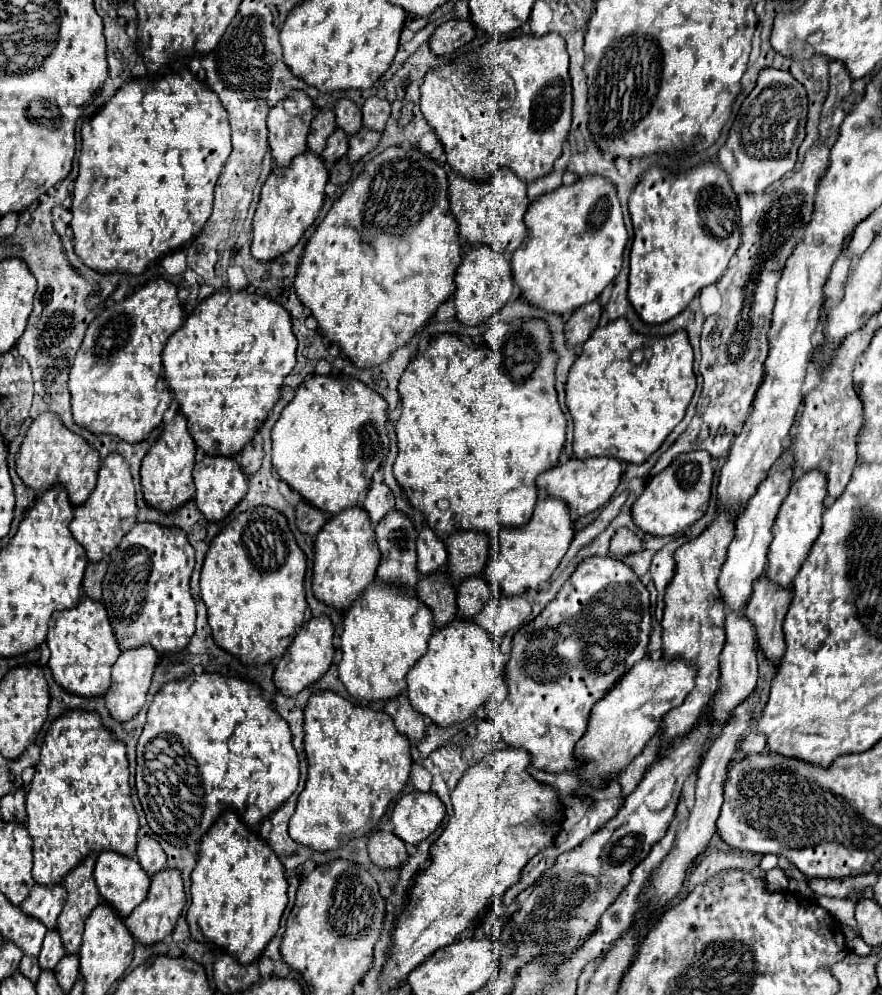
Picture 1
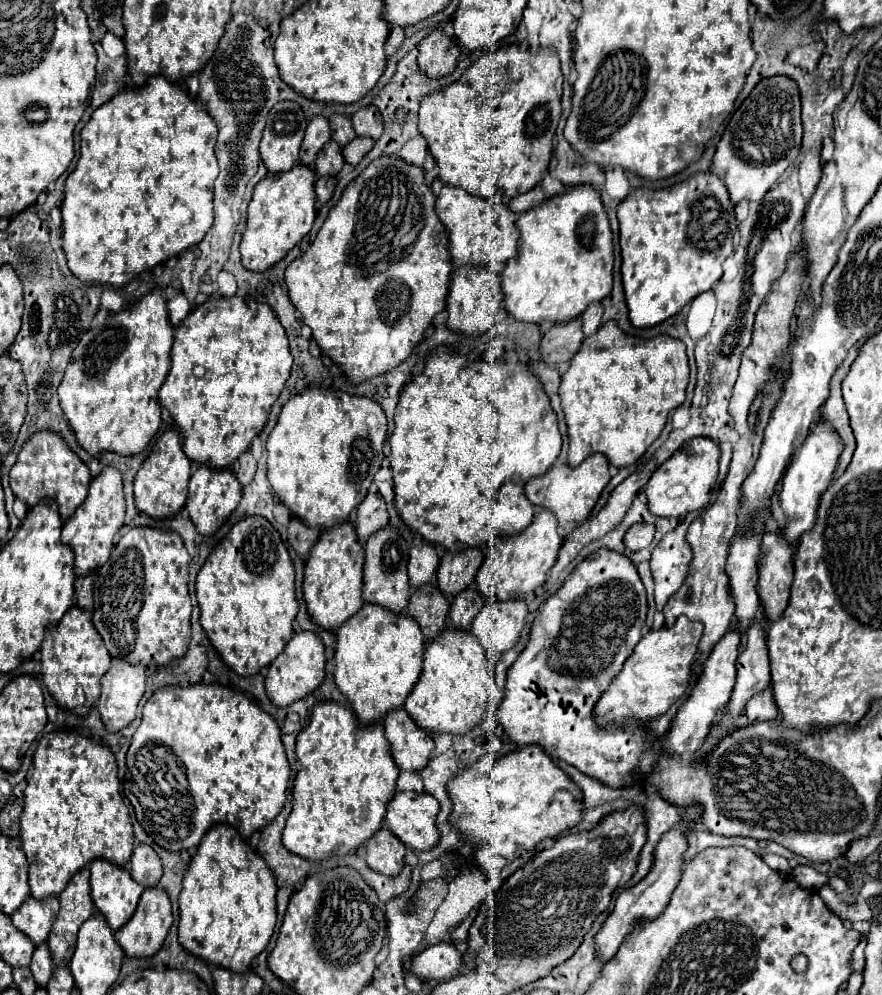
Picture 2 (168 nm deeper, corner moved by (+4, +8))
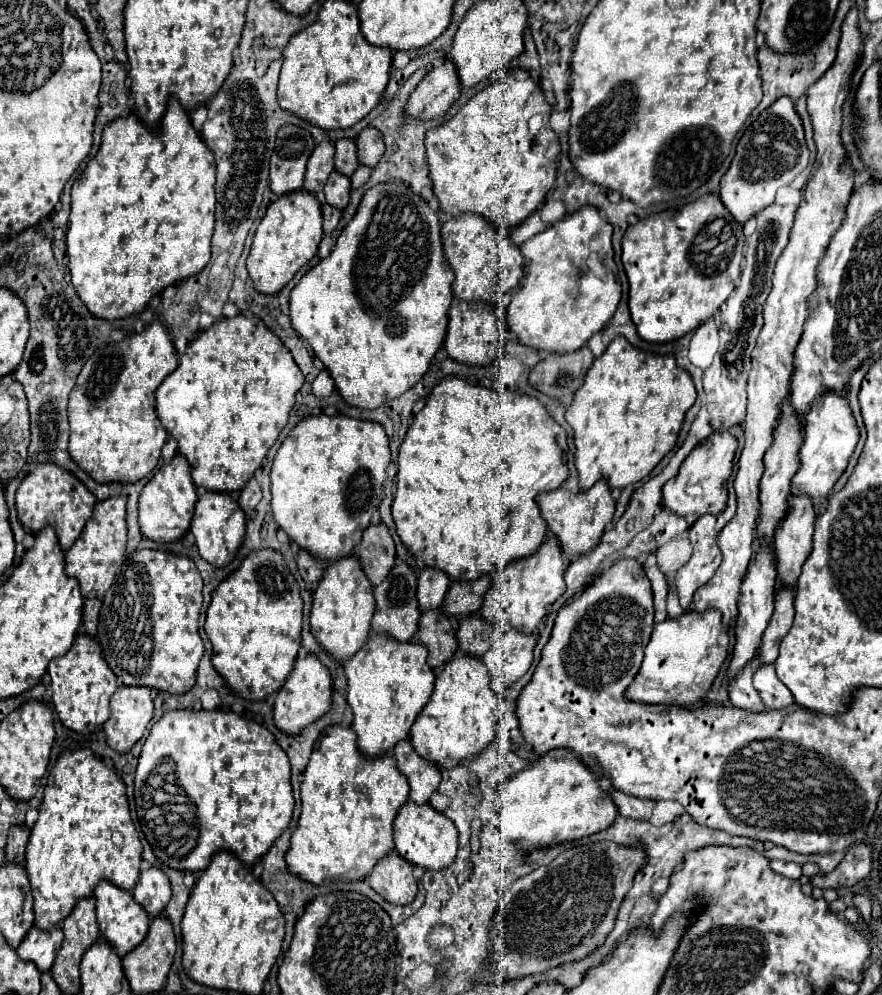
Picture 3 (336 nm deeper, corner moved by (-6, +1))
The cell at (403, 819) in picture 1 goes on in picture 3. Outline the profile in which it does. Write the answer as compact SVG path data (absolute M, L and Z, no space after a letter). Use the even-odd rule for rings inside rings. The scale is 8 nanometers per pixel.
M406 802L400 808L394 820L394 850L398 852L398 856L424 870L444 870L454 862L456 848L458 848L456 826L444 814L434 810L430 804L418 806L414 802Z

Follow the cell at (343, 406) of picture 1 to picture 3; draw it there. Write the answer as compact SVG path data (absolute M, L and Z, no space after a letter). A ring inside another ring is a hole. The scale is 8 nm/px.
M310 416L302 420L282 442L274 456L270 470L272 480L272 514L280 530L298 544L300 550L310 552L316 560L336 562L352 556L362 532L368 528L374 510L380 504L382 486L386 480L386 468L390 464L390 450L386 432L378 422L354 420L348 416Z

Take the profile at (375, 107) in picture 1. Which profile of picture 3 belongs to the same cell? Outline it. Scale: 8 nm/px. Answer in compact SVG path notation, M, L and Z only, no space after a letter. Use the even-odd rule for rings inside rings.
M364 128L360 136L356 138L356 152L358 152L358 162L366 164L368 168L376 168L378 160L384 154L384 140L382 134L376 128Z

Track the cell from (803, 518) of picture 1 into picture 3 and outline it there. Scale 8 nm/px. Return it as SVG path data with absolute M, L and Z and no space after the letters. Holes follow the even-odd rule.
M830 392L830 396L818 396L810 416L806 416L806 438L800 448L800 470L792 478L792 494L804 494L820 504L828 498L834 482L846 470L848 460L858 444L858 426L852 416L848 396L842 392Z

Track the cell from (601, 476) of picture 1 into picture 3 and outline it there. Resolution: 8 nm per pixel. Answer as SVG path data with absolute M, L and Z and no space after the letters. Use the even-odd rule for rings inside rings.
M604 480L596 482L588 492L570 494L570 490L558 488L558 490L540 494L538 506L544 522L548 524L550 534L558 538L564 554L592 552L598 546L602 532L606 530L606 524L612 522L612 514L614 514L614 498L610 496L610 488Z

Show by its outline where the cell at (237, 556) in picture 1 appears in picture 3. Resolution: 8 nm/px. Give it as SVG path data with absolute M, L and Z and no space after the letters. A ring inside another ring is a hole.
M274 550L252 552L242 566L230 574L212 594L210 608L206 612L206 634L212 642L212 666L224 678L226 686L246 700L266 700L278 692L292 672L294 660L300 650L302 628L302 598L298 584L288 570L284 556Z

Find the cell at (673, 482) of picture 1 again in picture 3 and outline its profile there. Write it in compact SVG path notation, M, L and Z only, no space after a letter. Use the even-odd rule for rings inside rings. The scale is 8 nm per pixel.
M714 432L706 440L702 440L702 444L698 444L684 460L678 476L664 484L664 504L678 516L702 516L722 512L728 502L726 484L732 474L736 448L738 440L730 432Z

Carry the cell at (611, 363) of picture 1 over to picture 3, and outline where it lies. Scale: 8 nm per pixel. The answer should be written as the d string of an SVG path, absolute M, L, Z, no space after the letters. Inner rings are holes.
M618 336L610 342L610 346L604 350L602 356L598 356L594 360L594 364L590 366L588 374L586 374L586 380L582 384L582 388L574 394L574 400L572 404L566 408L566 422L570 424L572 432L574 432L574 446L576 446L576 452L574 452L574 464L578 468L578 486L582 492L586 492L588 488L592 488L598 480L606 480L610 488L626 488L630 484L636 484L640 482L642 478L646 478L654 468L656 464L676 446L676 438L678 438L678 432L682 428L682 422L684 422L684 414L688 408L692 408L692 404L696 402L696 388L694 388L694 382L690 378L688 372L684 372L682 368L678 368L674 356L658 356L658 354L650 354L650 352L644 352L644 350L638 350L634 348L626 338Z

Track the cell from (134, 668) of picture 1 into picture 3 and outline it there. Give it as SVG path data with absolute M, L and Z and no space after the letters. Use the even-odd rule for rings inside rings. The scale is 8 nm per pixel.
M120 686L110 700L110 710L110 718L104 722L106 742L118 754L126 754L144 736L152 720L152 692L148 688Z

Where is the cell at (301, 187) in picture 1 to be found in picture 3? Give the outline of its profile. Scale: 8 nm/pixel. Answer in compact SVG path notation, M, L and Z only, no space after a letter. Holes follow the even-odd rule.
M304 190L290 192L272 202L256 228L254 242L250 248L250 256L246 260L246 268L254 288L260 294L278 294L294 274L308 264L322 240L322 206L316 196L310 196Z

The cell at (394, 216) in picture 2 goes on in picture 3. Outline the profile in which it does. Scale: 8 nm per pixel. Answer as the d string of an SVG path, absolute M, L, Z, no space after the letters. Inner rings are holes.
M378 184L378 186L372 186L364 194L356 216L350 220L350 224L338 236L332 254L326 260L320 260L320 264L316 264L314 268L310 268L302 276L302 280L294 286L294 290L290 294L292 328L298 332L300 338L304 338L308 342L308 346L314 350L314 356L320 358L320 362L324 364L324 368L332 376L336 390L340 392L342 400L348 406L364 408L364 410L380 408L382 404L386 404L386 400L398 398L400 394L410 390L426 374L434 354L438 352L438 348L444 342L446 328L448 328L448 310L450 310L450 304L452 304L450 286L452 286L452 280L454 280L454 272L448 270L448 268L450 266L444 258L444 250L442 250L442 244L440 244L440 222L438 222L438 216L428 208L426 200L420 198L418 194L414 194L412 190L408 190L404 184L398 184L398 186L396 184Z

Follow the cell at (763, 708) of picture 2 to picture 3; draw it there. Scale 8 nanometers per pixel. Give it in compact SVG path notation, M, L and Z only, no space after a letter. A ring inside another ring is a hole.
M764 664L756 670L754 688L760 692L760 696L766 704L766 710L784 708L794 702L794 698L790 696L790 690L778 680L778 676L774 672L774 664Z

